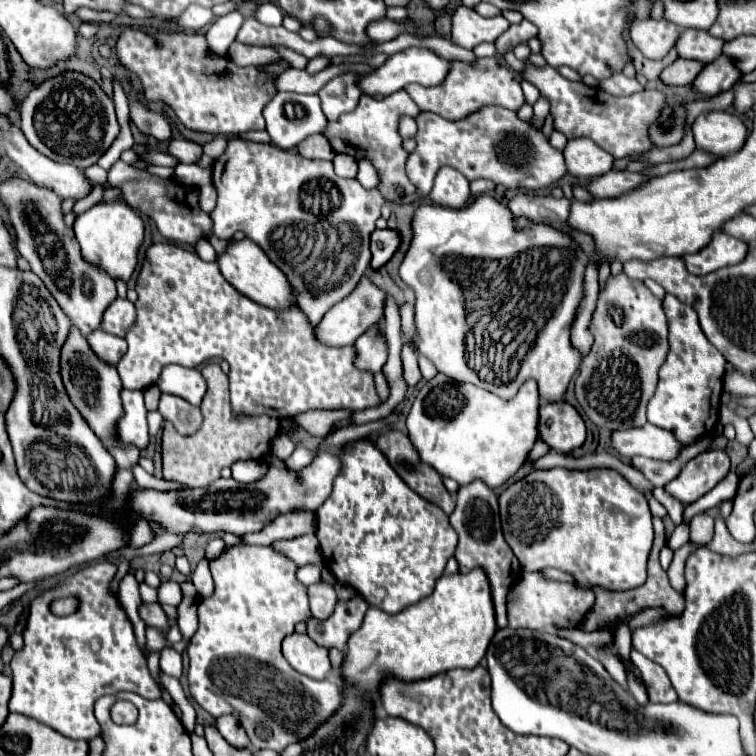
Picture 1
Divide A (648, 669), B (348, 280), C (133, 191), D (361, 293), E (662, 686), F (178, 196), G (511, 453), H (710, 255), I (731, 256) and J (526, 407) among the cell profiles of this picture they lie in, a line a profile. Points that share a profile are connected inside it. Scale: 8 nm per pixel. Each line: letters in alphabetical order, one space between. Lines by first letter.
A E
B
C F
D
G J
H I

